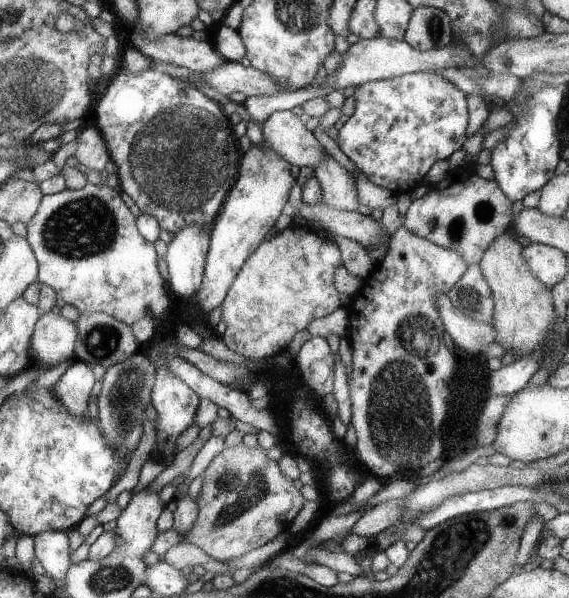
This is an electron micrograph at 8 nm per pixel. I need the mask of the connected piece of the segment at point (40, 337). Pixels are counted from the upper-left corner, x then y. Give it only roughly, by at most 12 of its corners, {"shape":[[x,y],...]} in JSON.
{"shape":[[42,313],[31,344],[47,369],[73,361],[74,322]]}

